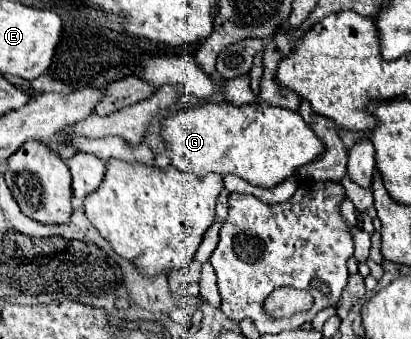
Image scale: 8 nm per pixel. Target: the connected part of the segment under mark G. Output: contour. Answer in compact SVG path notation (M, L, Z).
M204 102L194 108L176 110L162 120L160 136L172 166L194 174L236 174L262 188L274 188L292 176L298 166L312 162L324 150L298 112L262 102L244 106Z

